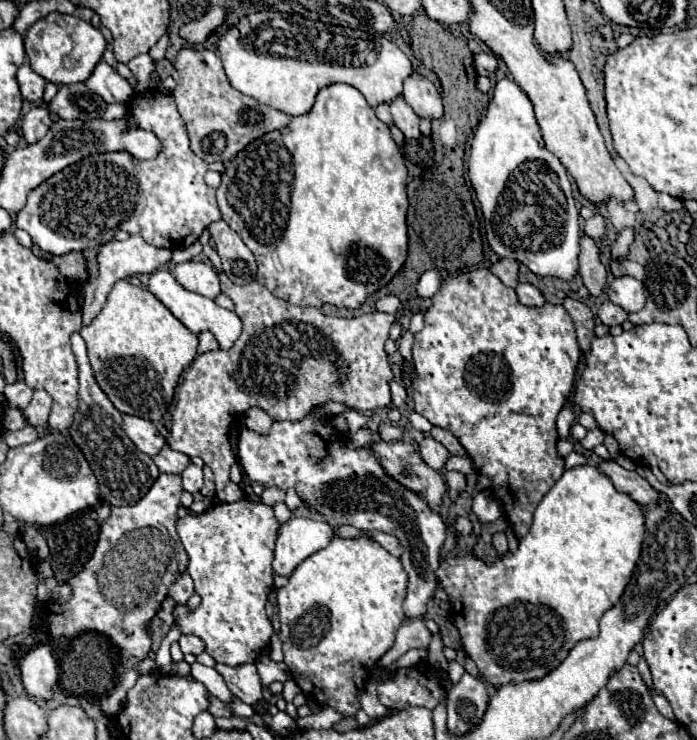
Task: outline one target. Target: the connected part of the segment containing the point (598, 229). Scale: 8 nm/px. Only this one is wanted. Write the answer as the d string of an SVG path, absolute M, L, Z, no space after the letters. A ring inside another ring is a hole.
M593 215L591 219L585 221L583 231L585 231L589 237L593 237L593 239L601 239L603 233L605 233L605 219L603 219L601 215Z

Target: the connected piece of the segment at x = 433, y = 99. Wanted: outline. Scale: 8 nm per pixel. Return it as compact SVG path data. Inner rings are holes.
M413 75L405 81L403 99L409 103L409 107L413 107L413 111L421 119L435 121L435 119L441 119L443 115L443 103L441 103L439 91L431 81L427 81L421 75Z

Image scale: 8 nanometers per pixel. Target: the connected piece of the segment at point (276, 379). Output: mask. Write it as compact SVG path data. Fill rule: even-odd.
M205 229L199 237L203 255L213 263L221 281L221 291L233 299L235 313L243 321L243 333L229 351L209 351L193 359L193 365L189 365L189 369L185 371L183 383L179 385L179 393L175 397L173 425L167 441L175 451L181 451L189 457L201 457L205 465L211 467L219 493L229 483L229 467L235 463L235 455L231 447L227 447L227 431L233 423L233 415L235 419L241 419L241 415L249 407L261 407L263 411L269 411L269 417L273 421L297 421L303 419L313 407L331 401L343 403L345 407L355 411L373 411L391 405L389 383L395 381L395 375L389 367L383 345L389 339L389 329L395 323L395 315L377 311L355 319L329 317L323 315L317 307L297 307L273 297L269 289L259 285L257 281L251 281L247 285L233 285L223 273L219 255L211 247L209 239L211 235Z

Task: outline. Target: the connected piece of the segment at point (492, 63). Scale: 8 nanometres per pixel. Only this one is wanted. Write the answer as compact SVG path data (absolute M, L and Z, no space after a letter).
M477 53L475 55L475 69L479 75L491 77L497 71L497 57L491 53Z

